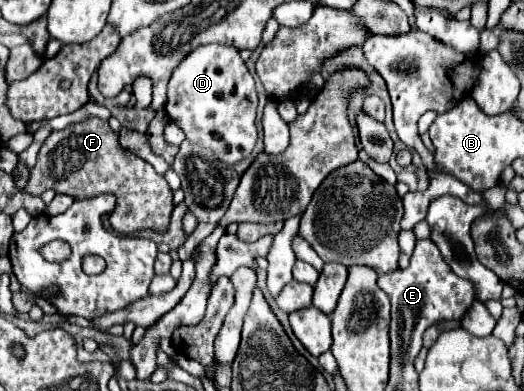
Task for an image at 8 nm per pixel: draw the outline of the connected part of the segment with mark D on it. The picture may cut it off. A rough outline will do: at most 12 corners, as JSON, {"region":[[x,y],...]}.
{"region":[[210,43],[172,71],[164,111],[236,165],[256,147],[254,79]]}

